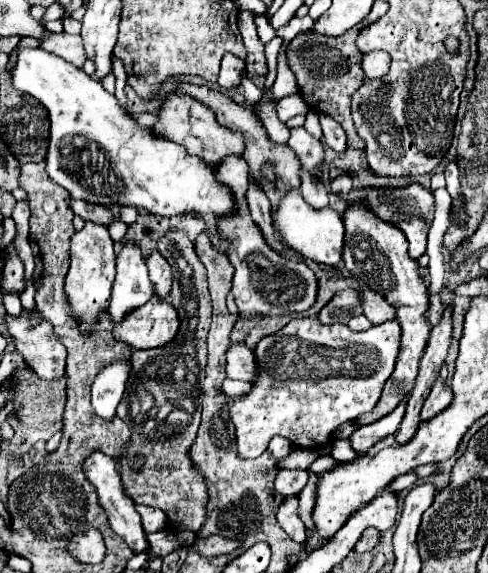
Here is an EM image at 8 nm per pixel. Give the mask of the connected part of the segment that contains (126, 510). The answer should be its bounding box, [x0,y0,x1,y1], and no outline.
[82,451,148,553]

